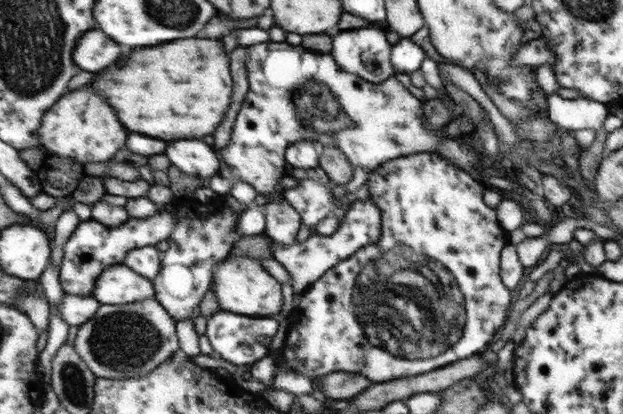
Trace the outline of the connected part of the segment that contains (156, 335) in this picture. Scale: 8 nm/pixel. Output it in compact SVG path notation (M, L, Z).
M156 298L120 306L102 305L88 323L79 326L74 346L98 379L142 377L180 354L177 326Z

